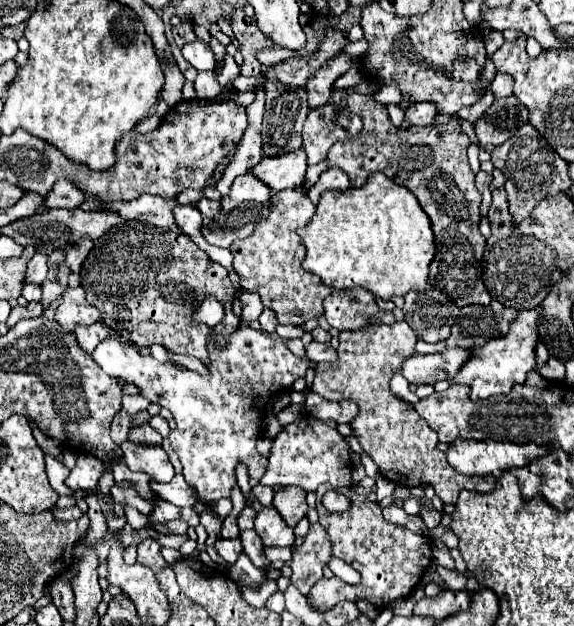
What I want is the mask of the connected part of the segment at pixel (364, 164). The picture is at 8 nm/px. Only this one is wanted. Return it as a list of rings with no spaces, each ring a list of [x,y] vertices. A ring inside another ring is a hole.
[[[359,93],[347,97],[347,109],[363,119],[363,131],[349,141],[337,141],[329,149],[325,161],[311,165],[305,189],[313,187],[319,175],[333,165],[349,175],[351,187],[361,187],[371,173],[377,171],[385,173],[399,185],[407,185],[429,215],[433,233],[437,235],[437,253],[429,267],[429,283],[441,289],[447,297],[453,297],[459,307],[471,303],[489,305],[491,295],[481,281],[481,255],[485,245],[485,239],[479,233],[481,193],[475,187],[475,175],[467,163],[469,137],[459,129],[457,119],[433,127],[395,127],[385,105]],[[345,157],[349,163],[345,163]]]

